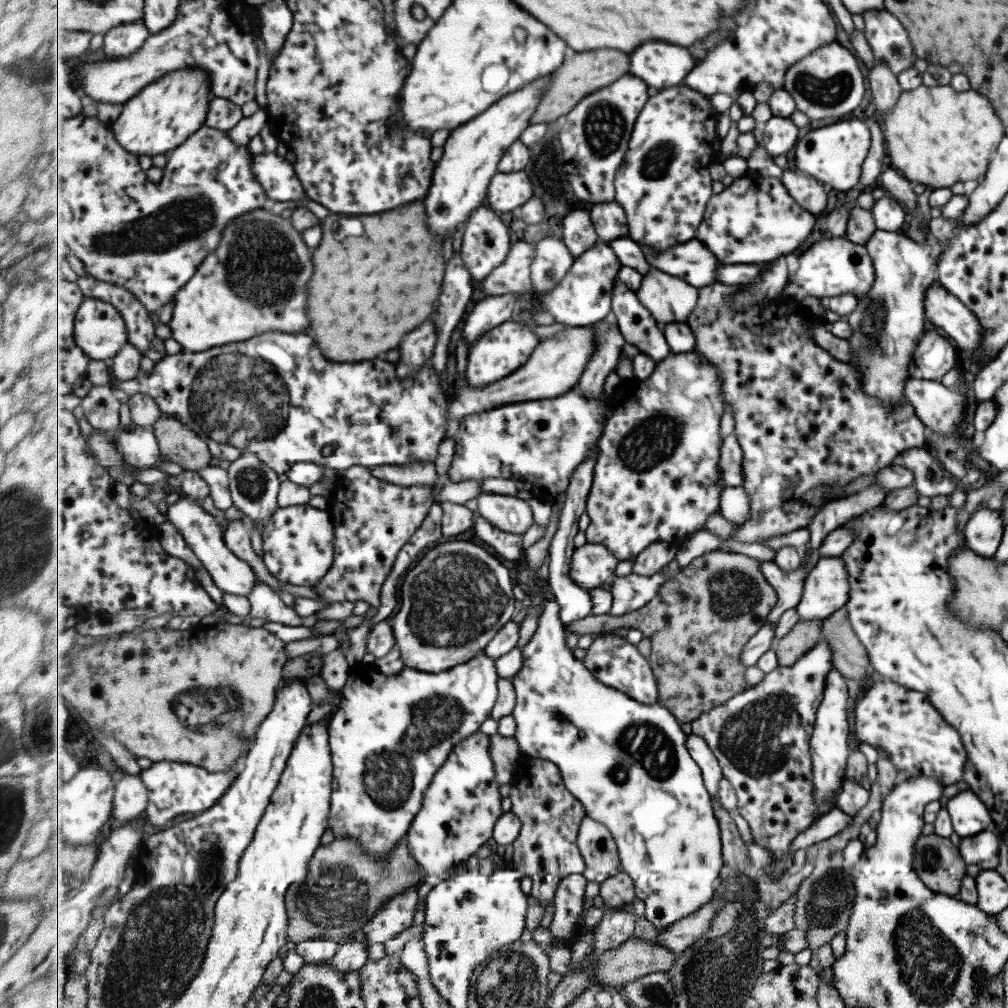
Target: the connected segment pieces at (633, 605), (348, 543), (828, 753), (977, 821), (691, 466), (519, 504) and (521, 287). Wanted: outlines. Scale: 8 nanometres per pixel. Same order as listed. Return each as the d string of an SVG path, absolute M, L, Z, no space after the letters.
M666 569L652 575L640 575L635 572L615 576L610 591L614 601L611 609L613 616L621 616L646 606L658 595L659 589L670 579Z
M361 465L342 471L335 483L336 491L329 497L327 508L336 530L335 560L325 578L314 585L318 600L329 605L364 600L377 608L381 604L381 588L393 572L398 554L422 527L437 501L434 488L405 487L379 480L369 467Z
M837 668L830 670L826 678L825 694L822 695L822 703L819 704L817 719L814 723L814 732L811 735L811 752L814 761L815 793L818 802L834 796L840 792L844 771L846 770L846 758L849 755L847 740L851 737L851 725L845 714L846 704L849 703L845 680L839 675Z
M962 791L943 800L943 806L948 812L952 832L958 837L968 837L985 831L985 826L991 822L987 808L968 791Z
M689 351L684 353L673 353L665 360L657 363L653 374L647 380L632 381L631 383L621 384L609 398L609 403L613 407L611 416L606 420L604 433L601 435L599 444L599 454L594 470L594 481L588 498L586 508L590 517L590 523L585 530L589 543L604 544L617 556L620 561L634 561L653 543L667 542L677 543L682 540L689 540L695 533L705 531L706 518L709 518L713 512L720 514L720 496L722 490L727 486L726 480L722 476L718 462L721 458L721 448L726 438L721 438L721 416L725 412L725 376L706 356L698 352Z
M483 493L478 501L478 514L505 532L524 535L535 524L533 508L523 498Z
M516 242L504 262L484 281L482 293L486 297L509 293L536 291L532 279L532 264L536 248L529 242Z

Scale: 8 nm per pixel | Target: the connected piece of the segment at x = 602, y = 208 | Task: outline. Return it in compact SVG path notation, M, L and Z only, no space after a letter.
M614 201L590 205L590 211L592 222L595 224L598 236L603 243L630 236L628 214L621 204Z

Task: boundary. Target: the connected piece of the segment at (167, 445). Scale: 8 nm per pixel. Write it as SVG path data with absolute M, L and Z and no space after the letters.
M163 414L152 429L158 438L160 453L169 462L181 464L185 471L198 472L211 464L213 453L207 441L183 421Z

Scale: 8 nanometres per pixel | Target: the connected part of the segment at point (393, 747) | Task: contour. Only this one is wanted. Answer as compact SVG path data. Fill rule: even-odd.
M483 652L466 664L435 674L404 666L400 673L385 676L373 664L353 667L347 685L337 695L338 710L328 722L334 759L329 827L335 838L358 838L371 858L390 856L422 810L423 799L438 770L459 743L491 719L499 694L499 678L495 658Z

